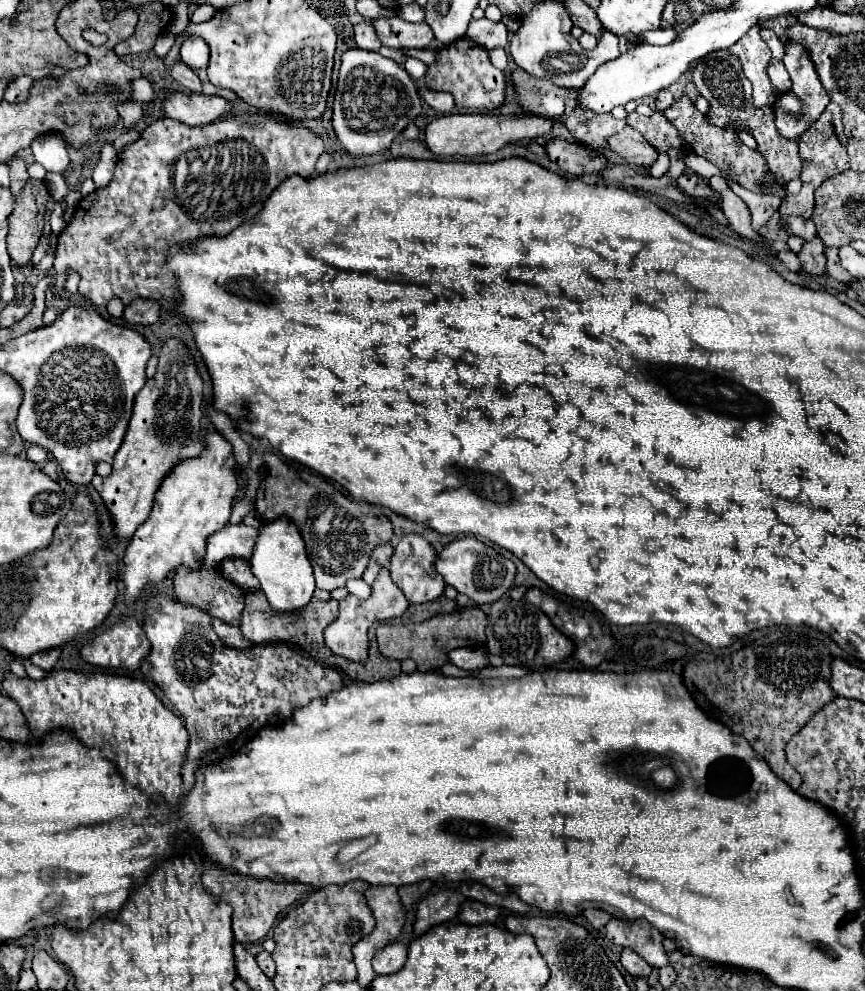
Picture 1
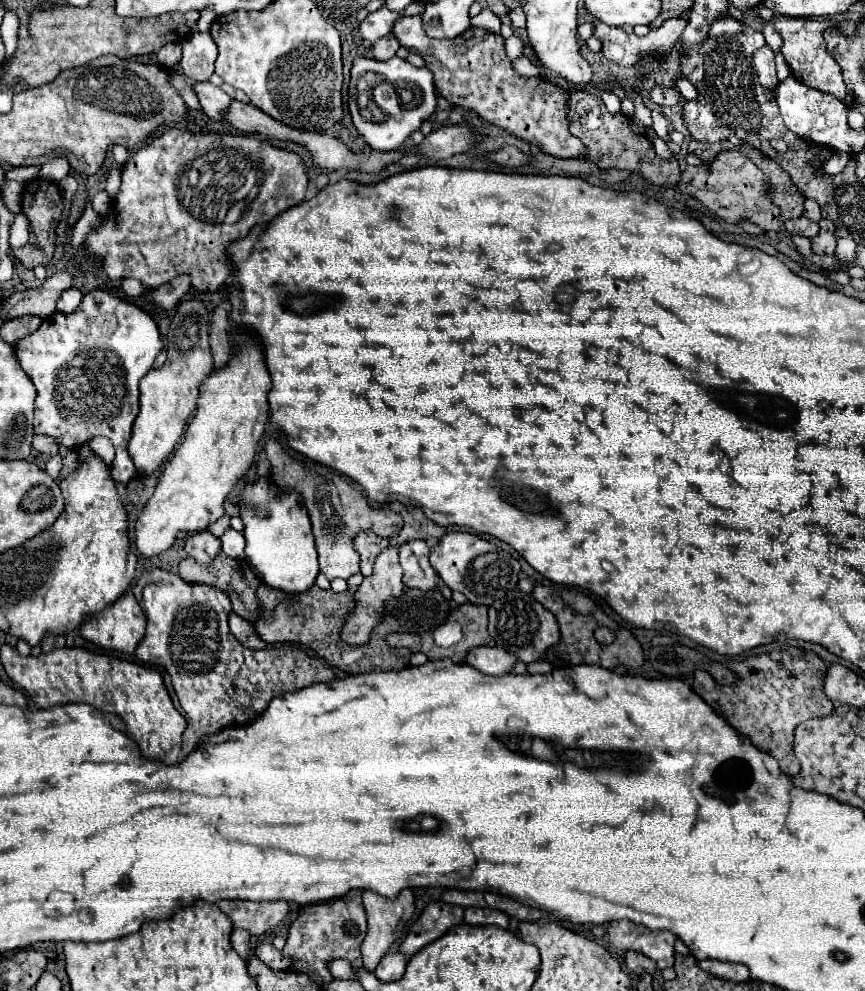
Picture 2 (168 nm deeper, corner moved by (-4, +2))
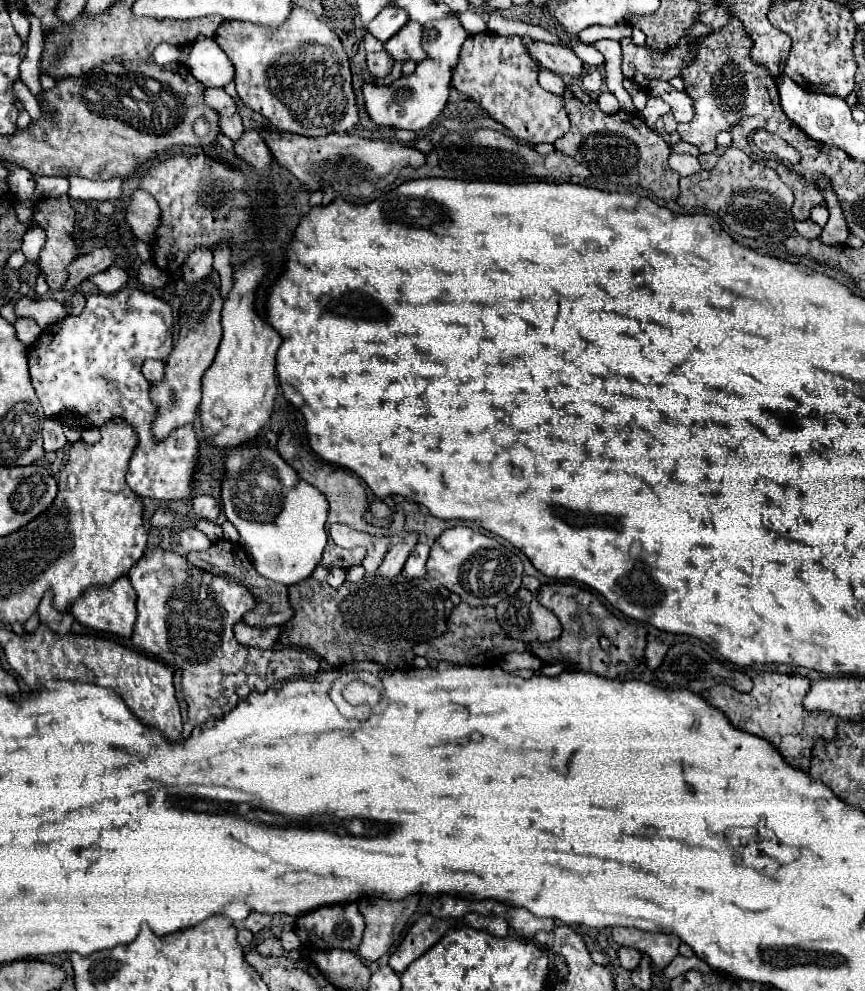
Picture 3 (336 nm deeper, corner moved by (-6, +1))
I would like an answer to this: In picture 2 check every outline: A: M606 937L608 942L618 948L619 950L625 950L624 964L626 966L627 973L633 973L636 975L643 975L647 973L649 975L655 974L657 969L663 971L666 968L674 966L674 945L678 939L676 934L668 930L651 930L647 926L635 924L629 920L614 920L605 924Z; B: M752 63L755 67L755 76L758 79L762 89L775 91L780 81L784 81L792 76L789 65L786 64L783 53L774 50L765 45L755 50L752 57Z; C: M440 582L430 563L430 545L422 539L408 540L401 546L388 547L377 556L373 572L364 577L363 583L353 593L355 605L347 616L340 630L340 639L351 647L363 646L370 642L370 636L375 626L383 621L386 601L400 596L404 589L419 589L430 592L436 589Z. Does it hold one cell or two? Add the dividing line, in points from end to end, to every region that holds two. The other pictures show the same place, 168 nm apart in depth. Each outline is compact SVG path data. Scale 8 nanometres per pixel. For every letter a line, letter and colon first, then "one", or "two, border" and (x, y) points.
A: two, border (626, 951), (641, 951), (658, 967)
B: two, border (774, 53), (776, 76), (780, 80)
C: two, border (398, 547), (398, 562), (402, 572), (401, 582), (404, 588)

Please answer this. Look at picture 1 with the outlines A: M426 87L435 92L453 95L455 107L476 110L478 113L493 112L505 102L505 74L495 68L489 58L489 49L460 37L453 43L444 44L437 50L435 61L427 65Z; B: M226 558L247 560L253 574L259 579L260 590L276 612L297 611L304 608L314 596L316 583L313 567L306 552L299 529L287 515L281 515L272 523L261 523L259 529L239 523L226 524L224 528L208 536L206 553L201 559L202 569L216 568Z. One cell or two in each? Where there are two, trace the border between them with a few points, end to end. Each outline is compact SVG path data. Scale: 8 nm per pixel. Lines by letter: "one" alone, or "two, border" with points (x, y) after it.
A: one
B: two, border (258, 529), (257, 539), (254, 542), (248, 561)

